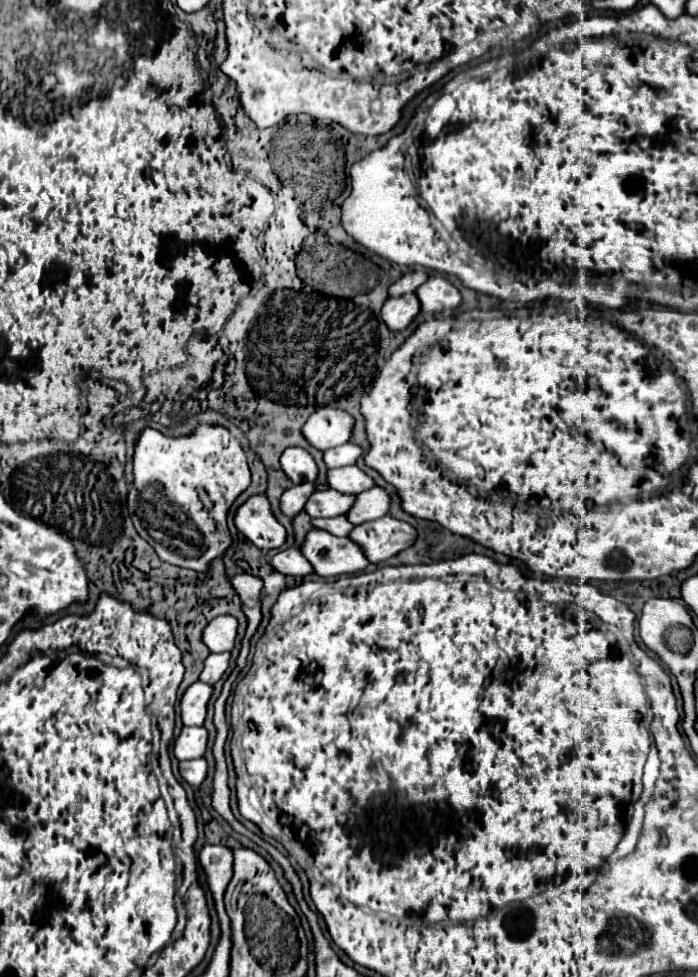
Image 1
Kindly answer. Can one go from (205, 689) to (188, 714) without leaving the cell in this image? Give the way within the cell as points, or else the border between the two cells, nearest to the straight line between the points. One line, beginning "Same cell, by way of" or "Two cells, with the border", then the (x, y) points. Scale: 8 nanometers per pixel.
Same cell, by way of (204, 696)

